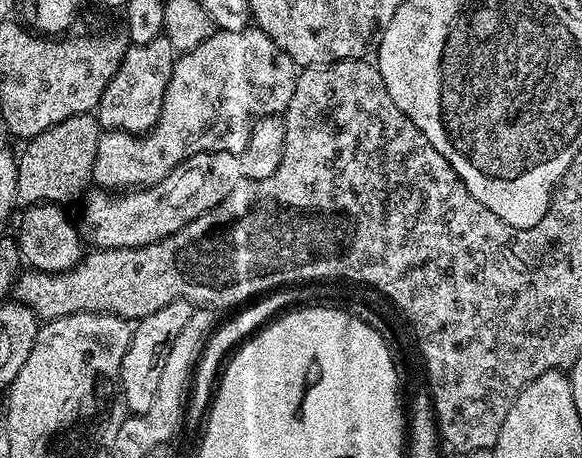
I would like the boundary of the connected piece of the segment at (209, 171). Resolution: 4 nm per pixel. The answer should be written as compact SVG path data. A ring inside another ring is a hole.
M201 152L195 156L189 156L184 162L177 164L174 169L160 182L143 186L137 190L127 191L125 194L115 194L110 190L90 190L85 193L82 204L82 221L77 221L76 227L82 234L83 241L95 249L104 248L139 248L148 246L152 242L160 242L176 230L188 226L200 214L212 210L242 180L242 171L237 155L232 152Z

